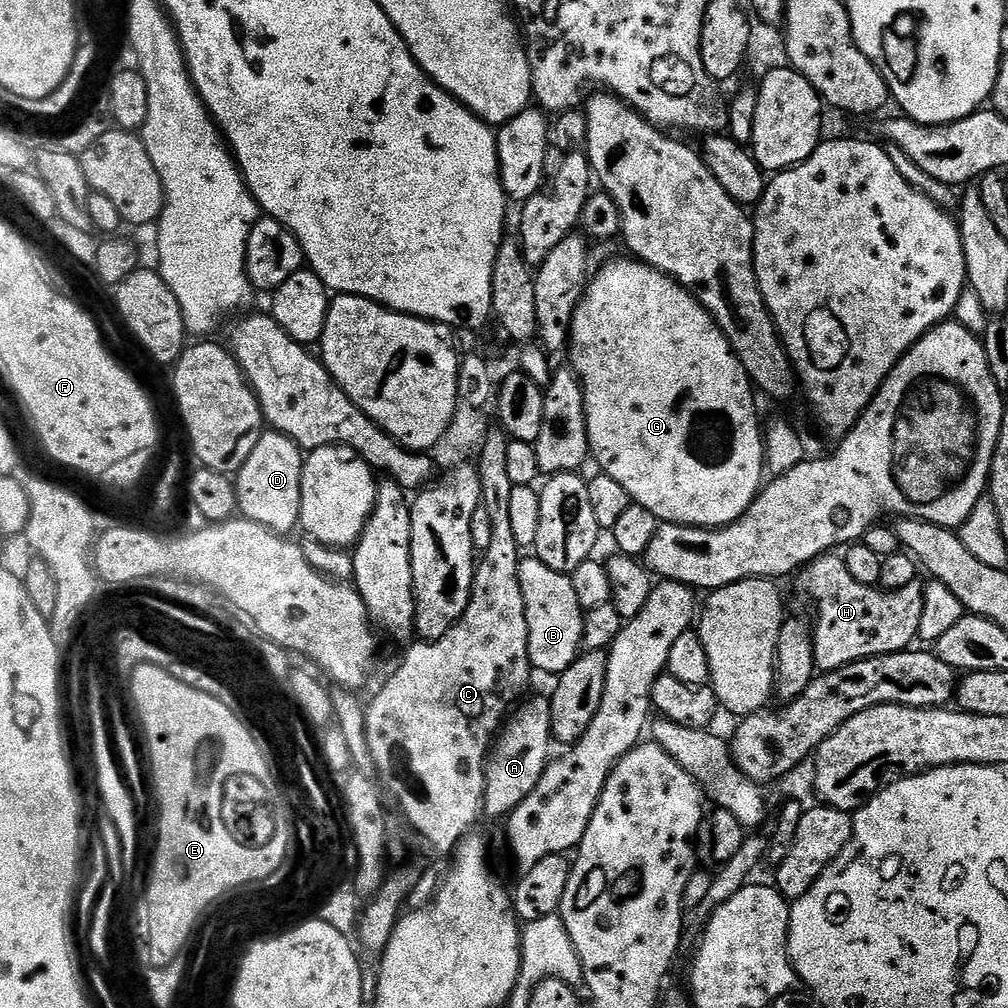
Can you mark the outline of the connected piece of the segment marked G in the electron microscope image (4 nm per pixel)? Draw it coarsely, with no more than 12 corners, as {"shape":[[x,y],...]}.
{"shape":[[635,258],[570,329],[590,455],[657,521],[725,528],[766,476],[712,315]]}

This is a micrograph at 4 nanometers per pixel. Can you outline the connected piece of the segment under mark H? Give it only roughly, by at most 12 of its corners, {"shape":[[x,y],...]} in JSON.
{"shape":[[825,554],[798,573],[821,673],[913,647],[924,584],[850,586]]}

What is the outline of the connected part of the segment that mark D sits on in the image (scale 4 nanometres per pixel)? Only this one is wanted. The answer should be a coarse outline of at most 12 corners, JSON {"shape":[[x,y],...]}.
{"shape":[[265,431],[234,476],[239,515],[297,531],[305,453]]}

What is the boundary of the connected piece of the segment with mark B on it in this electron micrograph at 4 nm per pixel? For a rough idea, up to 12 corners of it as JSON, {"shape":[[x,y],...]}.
{"shape":[[521,559],[528,662],[565,672],[584,641],[571,575]]}

